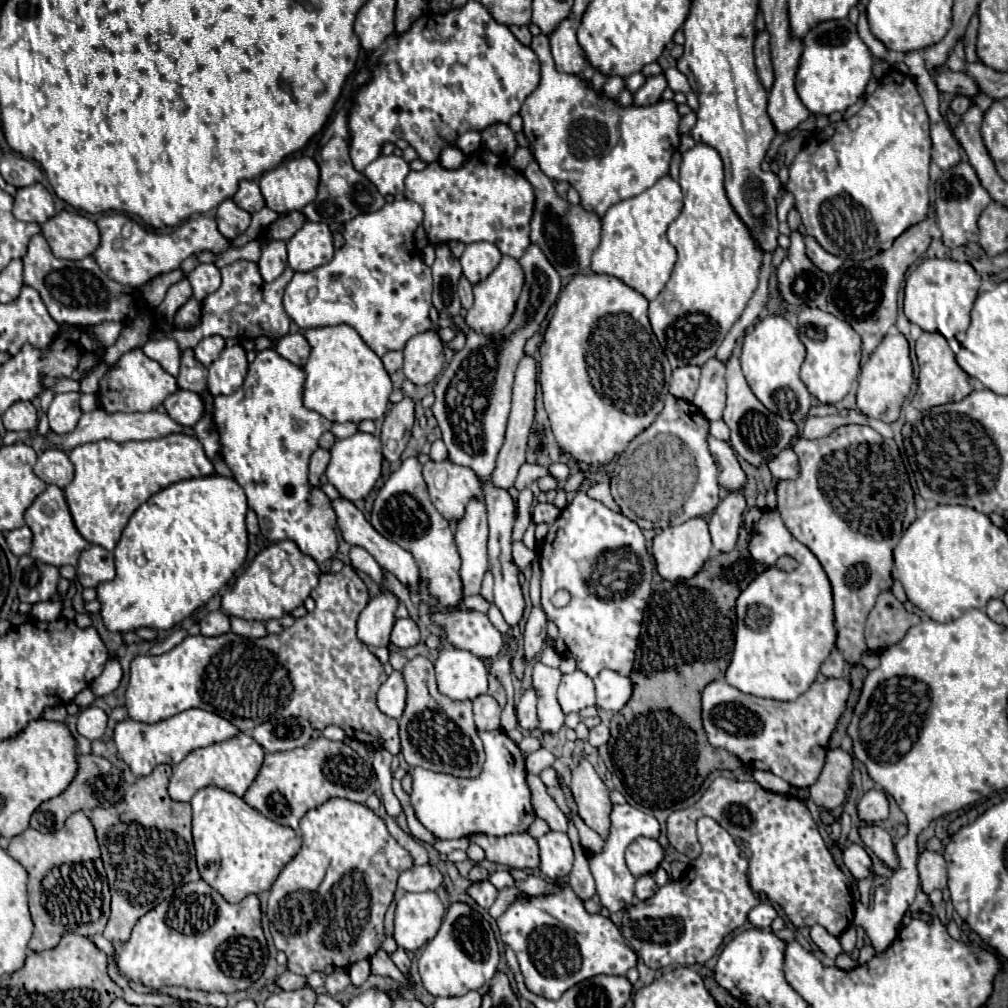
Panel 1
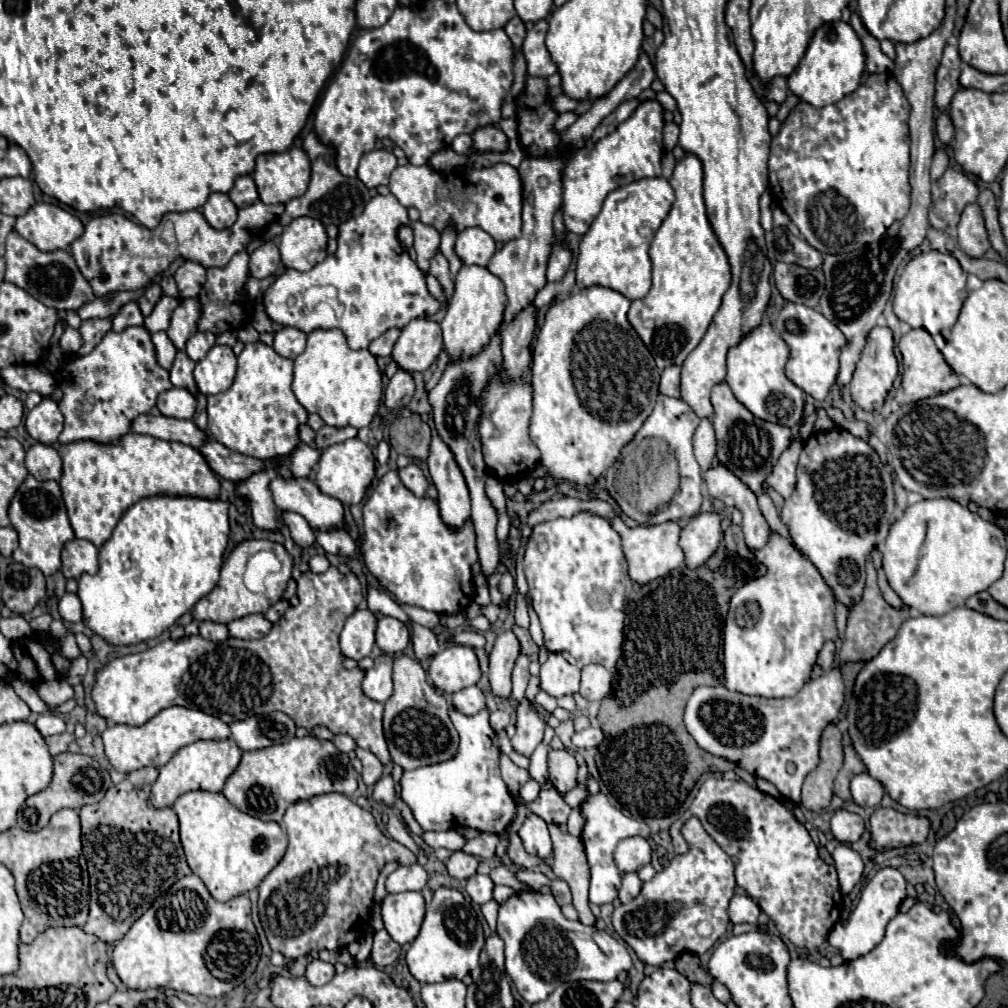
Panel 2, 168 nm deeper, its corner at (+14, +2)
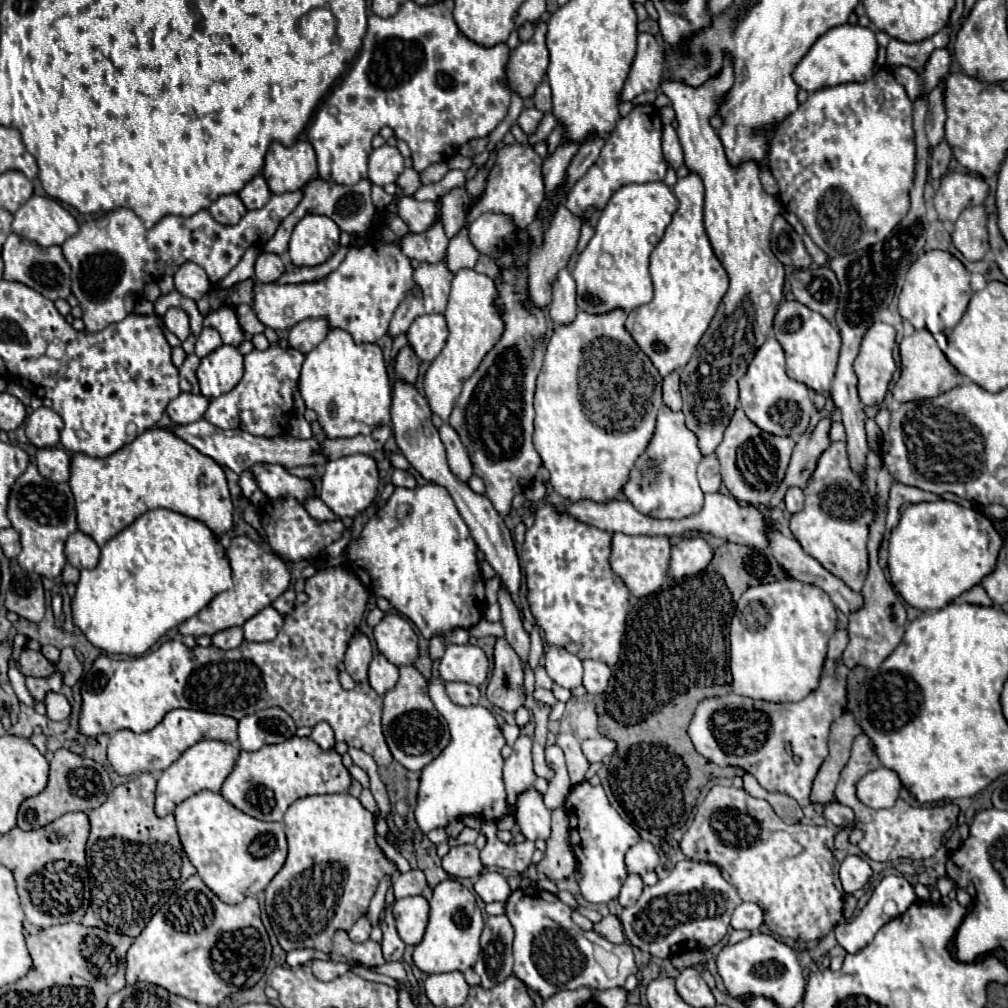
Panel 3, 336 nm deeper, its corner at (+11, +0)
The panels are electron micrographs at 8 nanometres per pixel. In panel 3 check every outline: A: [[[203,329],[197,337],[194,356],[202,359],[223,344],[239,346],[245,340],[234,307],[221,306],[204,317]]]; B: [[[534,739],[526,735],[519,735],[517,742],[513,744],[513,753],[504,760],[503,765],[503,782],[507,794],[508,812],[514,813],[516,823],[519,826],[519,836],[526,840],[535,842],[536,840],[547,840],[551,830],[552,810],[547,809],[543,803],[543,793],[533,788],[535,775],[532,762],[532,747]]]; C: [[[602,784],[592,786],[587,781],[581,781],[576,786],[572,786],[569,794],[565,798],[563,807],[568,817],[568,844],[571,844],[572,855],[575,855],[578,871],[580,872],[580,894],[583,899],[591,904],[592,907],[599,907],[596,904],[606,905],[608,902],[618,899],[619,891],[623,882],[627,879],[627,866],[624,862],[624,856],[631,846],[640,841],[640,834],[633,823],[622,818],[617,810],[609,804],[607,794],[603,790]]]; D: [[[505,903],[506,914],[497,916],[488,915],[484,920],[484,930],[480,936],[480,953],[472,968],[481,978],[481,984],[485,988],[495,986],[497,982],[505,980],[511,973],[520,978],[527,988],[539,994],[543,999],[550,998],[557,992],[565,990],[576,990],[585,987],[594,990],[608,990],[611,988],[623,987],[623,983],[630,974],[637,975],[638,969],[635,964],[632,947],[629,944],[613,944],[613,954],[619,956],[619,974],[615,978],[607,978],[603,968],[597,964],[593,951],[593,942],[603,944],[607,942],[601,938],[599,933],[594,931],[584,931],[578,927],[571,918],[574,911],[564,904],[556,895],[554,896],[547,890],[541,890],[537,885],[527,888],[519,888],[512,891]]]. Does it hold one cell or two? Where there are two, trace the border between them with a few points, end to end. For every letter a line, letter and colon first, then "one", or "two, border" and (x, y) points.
A: two, border (204, 327), (213, 327), (224, 343)
B: two, border (531, 787), (525, 789), (516, 798), (514, 813)
C: one
D: two, border (506, 914), (514, 931), (511, 945), (513, 956), (512, 973)

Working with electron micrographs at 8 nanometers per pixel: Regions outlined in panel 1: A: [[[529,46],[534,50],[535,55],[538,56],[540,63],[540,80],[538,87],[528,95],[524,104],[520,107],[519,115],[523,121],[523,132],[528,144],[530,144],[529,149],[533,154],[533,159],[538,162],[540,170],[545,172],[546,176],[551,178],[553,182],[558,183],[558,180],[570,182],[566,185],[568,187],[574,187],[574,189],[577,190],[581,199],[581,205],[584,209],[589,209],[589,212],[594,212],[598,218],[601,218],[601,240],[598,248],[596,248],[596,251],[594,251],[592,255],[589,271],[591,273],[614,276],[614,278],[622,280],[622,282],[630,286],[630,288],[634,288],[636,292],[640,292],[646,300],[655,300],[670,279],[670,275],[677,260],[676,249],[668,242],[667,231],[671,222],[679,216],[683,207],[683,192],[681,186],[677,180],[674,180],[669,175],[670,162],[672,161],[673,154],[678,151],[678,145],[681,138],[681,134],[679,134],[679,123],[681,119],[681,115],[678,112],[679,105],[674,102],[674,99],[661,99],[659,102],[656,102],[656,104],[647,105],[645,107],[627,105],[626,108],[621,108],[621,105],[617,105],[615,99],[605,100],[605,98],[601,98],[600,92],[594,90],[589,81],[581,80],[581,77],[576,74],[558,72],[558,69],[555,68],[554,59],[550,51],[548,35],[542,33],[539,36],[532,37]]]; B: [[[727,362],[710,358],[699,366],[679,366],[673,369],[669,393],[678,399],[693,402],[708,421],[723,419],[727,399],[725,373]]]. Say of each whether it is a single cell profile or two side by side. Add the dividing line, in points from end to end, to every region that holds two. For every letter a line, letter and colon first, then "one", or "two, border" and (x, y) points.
A: two, border (668, 175), (662, 175), (643, 191), (617, 201), (603, 215), (603, 218)
B: two, border (701, 367), (698, 385), (691, 401)

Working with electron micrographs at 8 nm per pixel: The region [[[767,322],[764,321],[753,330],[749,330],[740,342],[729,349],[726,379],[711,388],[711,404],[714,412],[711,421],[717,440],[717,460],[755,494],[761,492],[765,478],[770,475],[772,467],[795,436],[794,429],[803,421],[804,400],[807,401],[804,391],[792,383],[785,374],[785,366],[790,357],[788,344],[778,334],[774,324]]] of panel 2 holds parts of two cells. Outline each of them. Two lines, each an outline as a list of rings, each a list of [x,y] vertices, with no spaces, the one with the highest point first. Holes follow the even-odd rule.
[[[764,321],[753,330],[749,330],[740,342],[729,349],[725,381],[738,401],[756,418],[796,429],[805,416],[802,410],[807,398],[804,391],[787,378],[785,366],[790,357],[790,349],[778,334],[774,324],[767,322]]]
[[[726,381],[719,382],[711,388],[711,404],[714,412],[711,421],[717,440],[716,457],[719,464],[723,464],[740,478],[752,493],[759,494],[765,478],[770,475],[772,467],[795,436],[795,430],[756,418],[738,401]]]

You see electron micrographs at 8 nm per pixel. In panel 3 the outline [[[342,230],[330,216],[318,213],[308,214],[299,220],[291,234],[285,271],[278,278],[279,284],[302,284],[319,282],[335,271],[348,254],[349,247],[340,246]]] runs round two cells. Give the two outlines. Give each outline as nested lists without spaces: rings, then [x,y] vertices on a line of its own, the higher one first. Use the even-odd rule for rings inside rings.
[[[308,214],[299,220],[291,234],[287,258],[300,267],[319,266],[340,247],[342,230],[330,216]]]
[[[340,246],[333,256],[319,266],[300,267],[292,264],[287,260],[285,271],[278,278],[279,284],[302,284],[306,282],[319,282],[327,278],[331,272],[335,271],[340,264],[343,263],[344,258],[348,254],[349,247]]]

